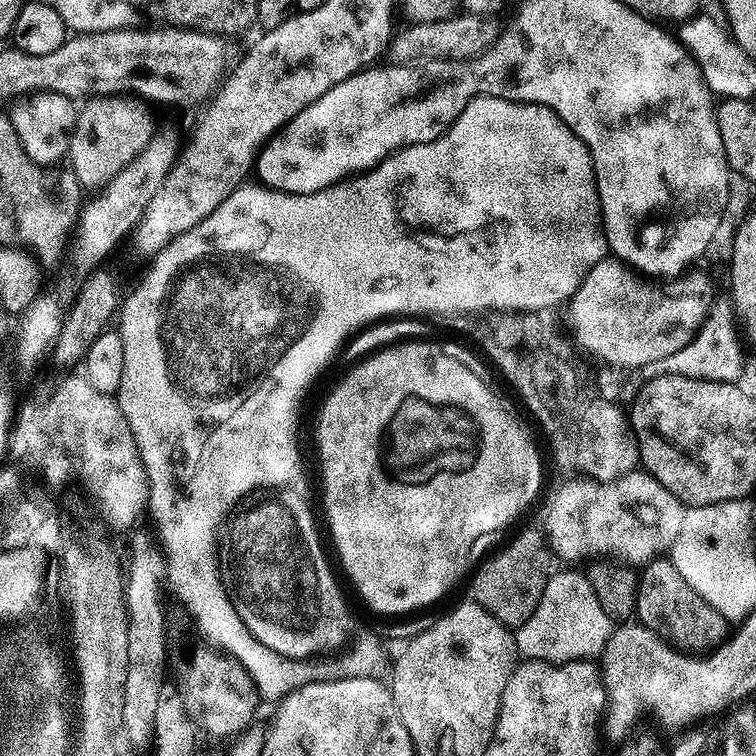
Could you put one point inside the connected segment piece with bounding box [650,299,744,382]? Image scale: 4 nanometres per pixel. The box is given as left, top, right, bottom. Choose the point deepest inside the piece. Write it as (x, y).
(714, 354)

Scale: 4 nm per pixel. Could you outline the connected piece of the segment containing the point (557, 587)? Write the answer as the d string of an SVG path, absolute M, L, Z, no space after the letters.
M555 571L548 579L534 614L517 629L516 649L525 659L548 661L551 664L595 657L603 651L612 629L610 620L596 620L596 616L596 595L587 575L583 571Z

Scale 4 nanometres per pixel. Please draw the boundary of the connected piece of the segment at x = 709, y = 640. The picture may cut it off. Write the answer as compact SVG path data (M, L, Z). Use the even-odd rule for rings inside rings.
M671 559L649 560L639 569L636 582L636 616L639 623L654 630L673 648L685 654L707 654L716 651L730 635L730 621L710 602L706 602L678 574Z

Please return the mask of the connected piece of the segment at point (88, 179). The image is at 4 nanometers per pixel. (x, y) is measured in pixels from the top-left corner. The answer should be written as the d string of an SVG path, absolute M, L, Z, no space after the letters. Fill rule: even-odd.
M96 94L85 99L78 108L76 127L68 138L66 157L71 171L82 186L95 189L122 169L147 146L154 132L149 105L128 94Z

